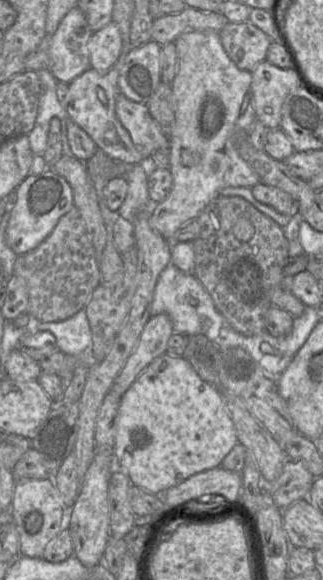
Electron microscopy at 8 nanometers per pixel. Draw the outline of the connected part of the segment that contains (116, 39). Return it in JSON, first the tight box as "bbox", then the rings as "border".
{"bbox":[88,22,124,73],"border":[[[110,22],[94,32],[88,42],[91,68],[105,73],[115,66],[124,46],[121,32],[115,22]]]}

